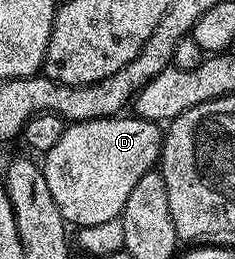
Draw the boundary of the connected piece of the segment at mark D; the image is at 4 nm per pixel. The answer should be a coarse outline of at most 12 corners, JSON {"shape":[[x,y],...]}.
{"shape":[[136,116],[66,125],[41,171],[73,228],[120,218],[158,165]]}

